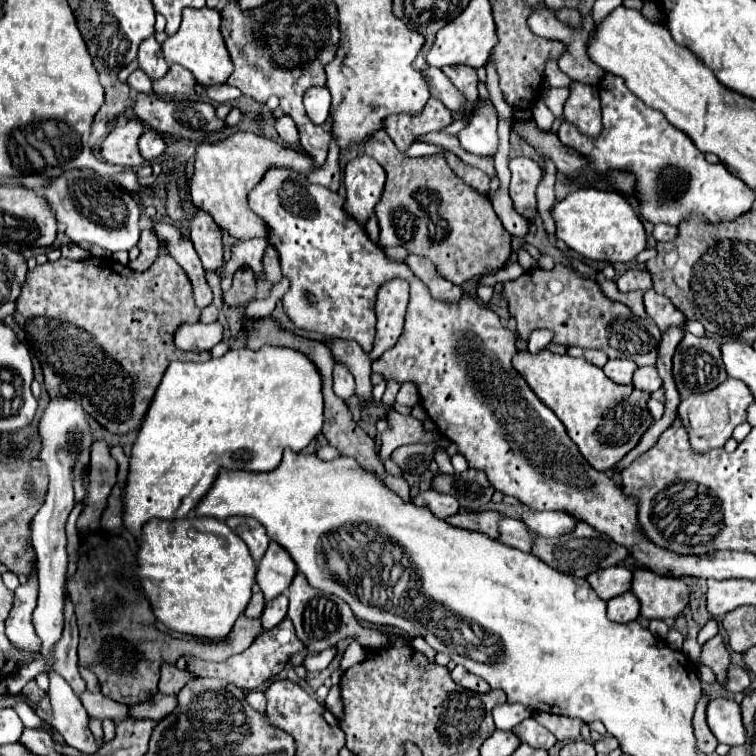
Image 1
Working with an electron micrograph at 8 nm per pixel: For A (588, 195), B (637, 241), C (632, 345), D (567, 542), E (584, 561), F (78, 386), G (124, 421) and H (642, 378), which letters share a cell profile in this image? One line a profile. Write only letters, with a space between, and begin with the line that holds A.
A B
C
D E
F G
H

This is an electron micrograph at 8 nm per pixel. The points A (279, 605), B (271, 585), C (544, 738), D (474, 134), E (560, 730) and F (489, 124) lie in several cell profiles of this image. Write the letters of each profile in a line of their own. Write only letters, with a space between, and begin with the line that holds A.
A
B
C
D F
E

